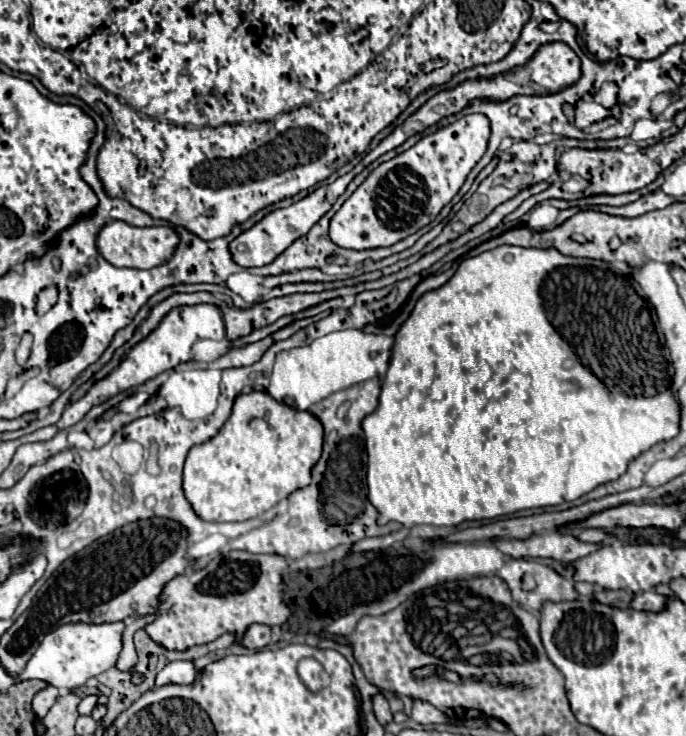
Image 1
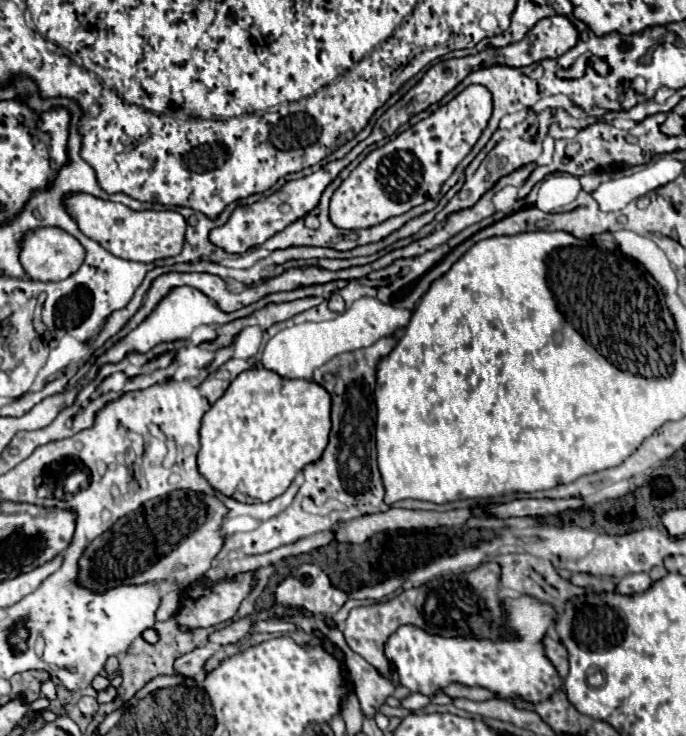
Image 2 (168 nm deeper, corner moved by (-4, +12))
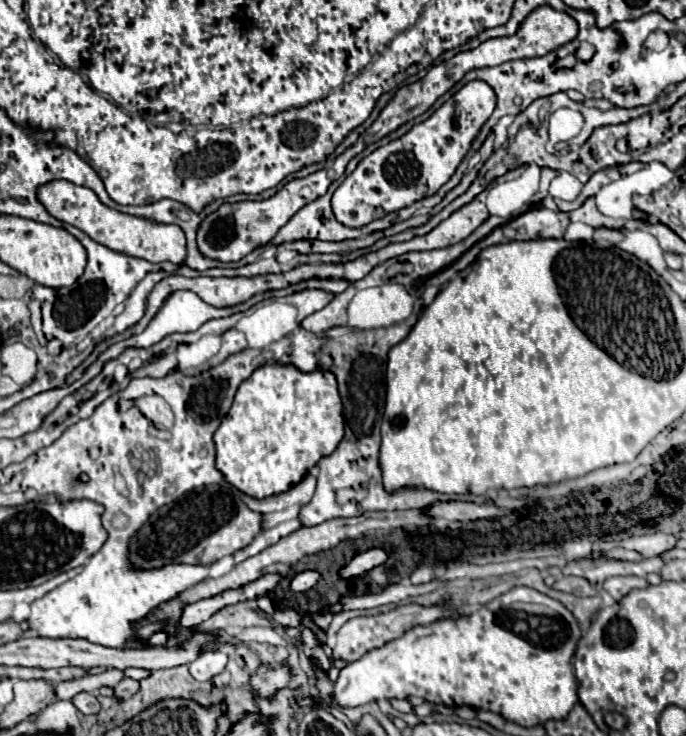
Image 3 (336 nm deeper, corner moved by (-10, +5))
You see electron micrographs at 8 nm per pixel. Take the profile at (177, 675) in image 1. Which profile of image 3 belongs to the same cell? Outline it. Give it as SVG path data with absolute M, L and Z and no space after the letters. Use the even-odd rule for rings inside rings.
M204 651L194 663L190 663L190 675L196 681L208 681L226 667L228 655L224 651Z

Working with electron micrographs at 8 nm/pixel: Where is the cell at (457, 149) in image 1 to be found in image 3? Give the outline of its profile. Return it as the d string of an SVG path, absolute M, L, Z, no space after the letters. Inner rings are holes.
M470 81L454 93L432 117L414 125L404 137L378 147L360 161L332 197L332 211L346 227L362 227L388 213L410 207L414 201L434 195L458 169L496 107L494 91L488 83Z

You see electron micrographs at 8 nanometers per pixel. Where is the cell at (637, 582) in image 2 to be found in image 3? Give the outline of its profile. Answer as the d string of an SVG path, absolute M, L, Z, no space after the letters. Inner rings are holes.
M610 577L604 581L604 589L618 601L628 595L632 589L644 589L648 581L644 577Z

